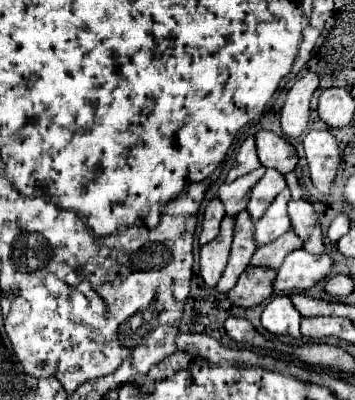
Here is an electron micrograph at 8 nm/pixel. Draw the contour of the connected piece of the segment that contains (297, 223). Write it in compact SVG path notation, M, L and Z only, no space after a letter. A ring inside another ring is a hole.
M289 200L287 212L291 218L291 228L303 240L303 248L311 254L323 252L323 232L317 222L317 214L307 200Z

